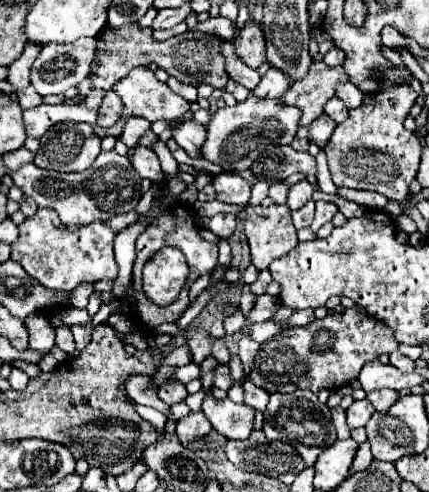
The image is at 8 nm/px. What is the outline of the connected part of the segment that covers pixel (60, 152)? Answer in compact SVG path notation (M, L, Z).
M56 123L40 139L34 165L52 171L84 171L100 153L100 137L88 123Z

